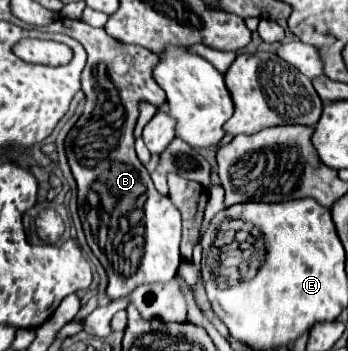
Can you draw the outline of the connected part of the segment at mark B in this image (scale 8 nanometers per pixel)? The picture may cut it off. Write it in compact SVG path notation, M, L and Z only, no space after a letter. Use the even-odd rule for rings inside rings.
M58 17L52 25L42 27L42 31L66 33L80 41L88 53L88 63L82 71L86 105L66 135L64 145L68 165L78 185L78 215L86 241L108 276L108 299L116 301L118 297L128 297L136 289L130 285L166 283L175 277L180 267L180 213L168 197L160 197L154 189L150 173L134 153L132 135L138 117L138 101L146 99L156 107L166 101L166 93L162 93L162 87L152 77L160 57L138 45L120 43L104 29L90 27L76 19ZM136 211L142 211L142 215L136 215Z

